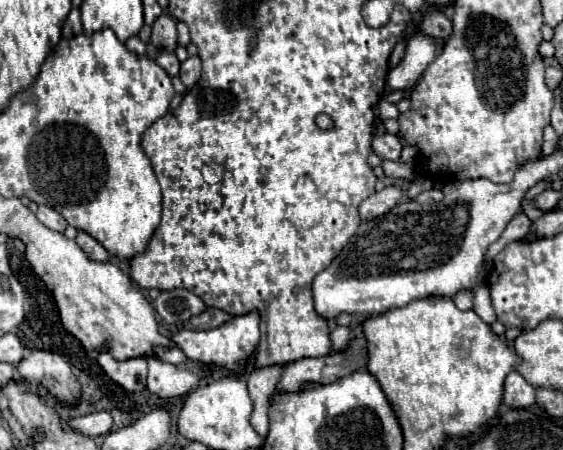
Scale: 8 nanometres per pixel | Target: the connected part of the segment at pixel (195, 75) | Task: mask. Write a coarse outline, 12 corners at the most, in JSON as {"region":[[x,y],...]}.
{"region":[[200,58],[182,62],[180,80],[186,88],[196,86],[202,74]]}

